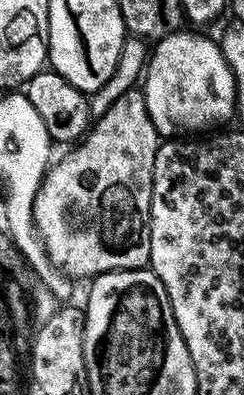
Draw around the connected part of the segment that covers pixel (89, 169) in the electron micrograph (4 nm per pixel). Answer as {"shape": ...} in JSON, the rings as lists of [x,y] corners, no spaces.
{"shape":[[[139,88],[114,99],[106,115],[95,118],[82,140],[60,162],[48,170],[34,199],[31,224],[44,244],[44,253],[56,269],[68,277],[91,279],[119,269],[142,269],[150,262],[150,207],[154,159],[162,138],[146,111],[146,99]]]}

